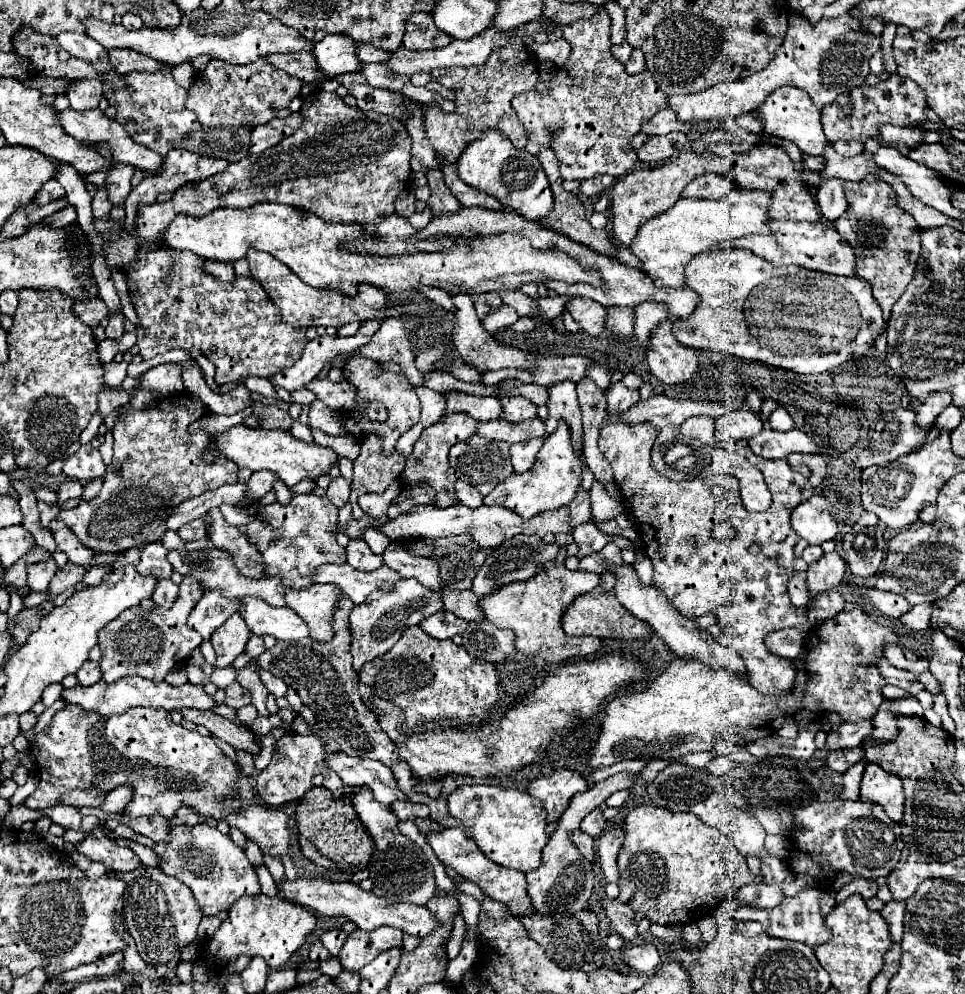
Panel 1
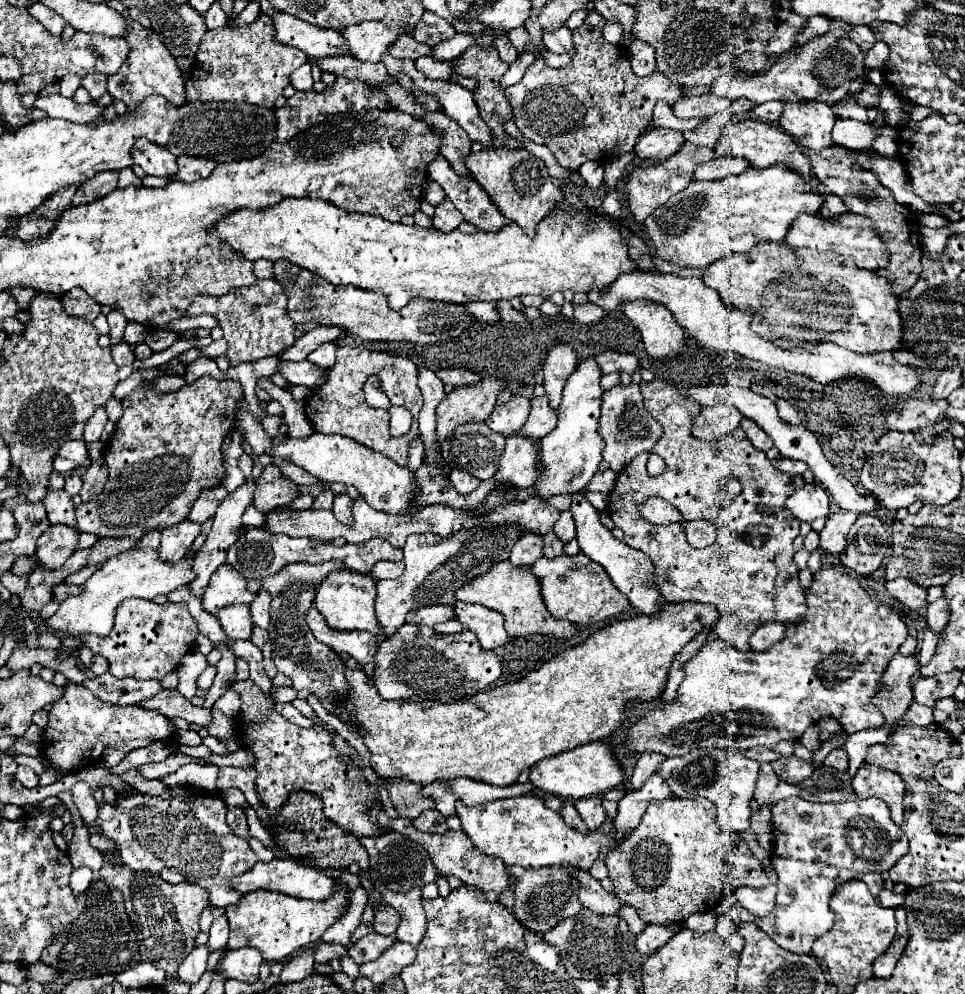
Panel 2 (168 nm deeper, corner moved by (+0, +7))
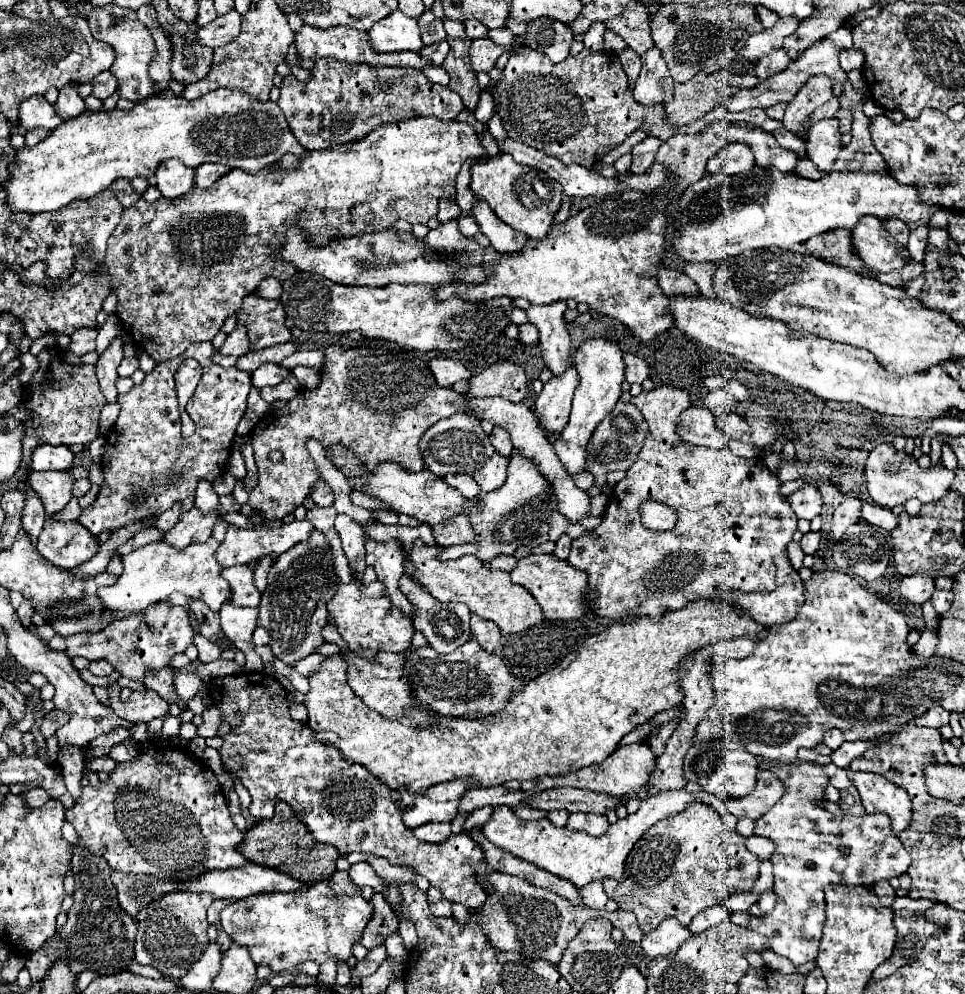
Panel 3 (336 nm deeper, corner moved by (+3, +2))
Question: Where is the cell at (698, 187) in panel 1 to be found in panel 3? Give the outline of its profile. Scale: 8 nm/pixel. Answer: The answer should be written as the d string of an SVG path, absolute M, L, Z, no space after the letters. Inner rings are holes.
M733 145L733 147L725 147L725 151L719 151L713 159L709 159L705 171L707 175L713 173L729 173L729 175L737 175L737 173L745 173L755 167L755 159L751 155L751 150L745 145Z

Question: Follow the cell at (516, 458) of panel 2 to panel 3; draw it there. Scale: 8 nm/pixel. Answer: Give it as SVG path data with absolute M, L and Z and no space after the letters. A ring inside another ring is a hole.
M495 453L489 459L489 463L485 463L485 467L481 467L479 471L473 473L473 479L479 483L483 493L493 491L493 489L497 489L497 487L501 487L505 483L507 463L509 463L509 457Z

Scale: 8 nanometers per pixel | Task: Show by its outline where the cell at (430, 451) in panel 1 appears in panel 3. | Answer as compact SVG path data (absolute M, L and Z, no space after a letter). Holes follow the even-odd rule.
M501 361L469 379L469 391L465 393L465 401L477 397L503 397L507 401L517 403L525 397L525 393L527 393L525 371L515 363Z

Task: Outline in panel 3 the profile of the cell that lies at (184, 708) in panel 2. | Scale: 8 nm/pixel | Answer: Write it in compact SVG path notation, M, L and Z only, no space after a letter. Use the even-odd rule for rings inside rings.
M117 683L109 685L109 701L113 703L115 715L121 719L149 723L157 717L169 715L171 705L153 691L133 691L133 699L129 699L129 703L121 703L119 691L121 691L121 687Z

